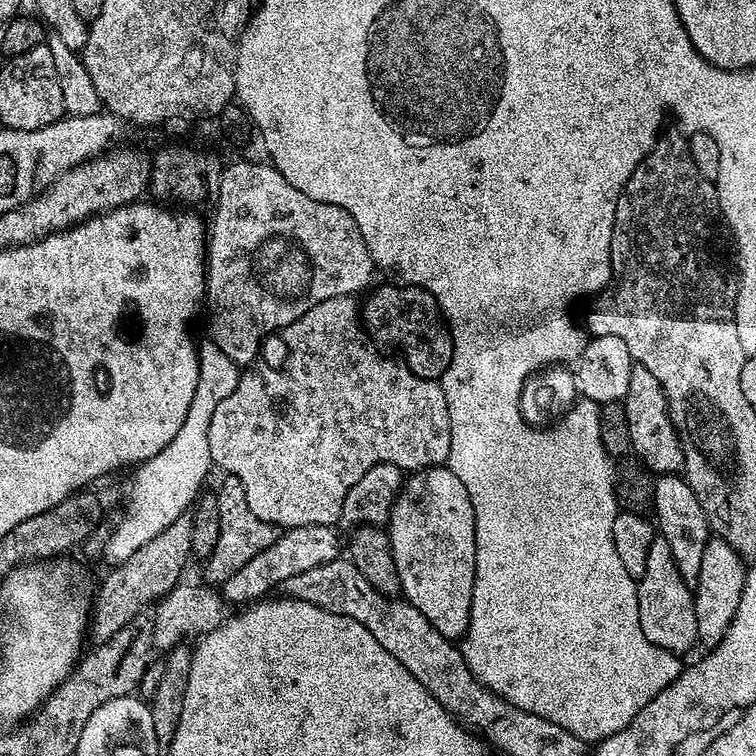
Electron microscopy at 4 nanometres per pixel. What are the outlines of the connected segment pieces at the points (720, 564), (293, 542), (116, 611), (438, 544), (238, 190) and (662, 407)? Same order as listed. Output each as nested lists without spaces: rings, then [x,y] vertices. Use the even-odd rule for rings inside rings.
[[[709,539],[706,550],[702,550],[702,570],[698,570],[698,578],[694,585],[694,618],[698,622],[697,641],[711,650],[722,642],[726,630],[730,630],[730,622],[738,610],[738,602],[742,602],[742,586],[746,571],[745,561],[725,540]]]
[[[311,524],[281,531],[262,554],[254,554],[242,570],[230,574],[222,585],[222,595],[229,605],[244,606],[251,602],[259,602],[283,585],[286,578],[294,578],[294,574],[306,574],[306,570],[314,570],[314,566],[322,566],[326,562],[337,559],[342,552],[342,540],[336,537],[337,529],[331,524]]]
[[[185,514],[162,530],[156,538],[151,538],[141,549],[135,551],[126,562],[115,565],[113,571],[100,584],[100,589],[95,589],[94,601],[90,606],[90,636],[96,642],[103,642],[118,634],[126,622],[135,616],[141,615],[144,608],[155,605],[164,599],[164,595],[177,584],[181,583],[184,567],[188,560],[193,559],[190,546],[190,530],[192,529],[191,515]]]
[[[447,466],[421,468],[413,471],[404,481],[399,496],[390,510],[386,525],[390,538],[390,550],[394,550],[394,566],[398,566],[398,578],[403,599],[413,604],[450,641],[459,641],[468,633],[470,606],[474,594],[474,566],[476,565],[476,527],[474,526],[474,502],[466,494],[466,486]]]
[[[236,160],[223,169],[220,185],[214,191],[216,213],[206,236],[206,308],[208,304],[208,332],[212,335],[209,337],[218,350],[241,366],[253,363],[254,352],[271,332],[279,333],[290,326],[290,322],[302,318],[318,302],[363,293],[373,283],[372,255],[362,230],[358,230],[358,222],[342,206],[318,202],[302,194],[271,163],[263,163]]]
[[[636,366],[630,374],[630,390],[622,401],[626,410],[626,422],[630,422],[632,452],[653,474],[680,474],[684,471],[684,447],[680,444],[680,433],[672,425],[664,388],[650,374],[650,370]]]

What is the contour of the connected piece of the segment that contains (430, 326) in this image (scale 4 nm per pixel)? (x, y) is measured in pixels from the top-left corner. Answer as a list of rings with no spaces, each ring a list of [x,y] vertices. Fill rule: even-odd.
[[[391,283],[381,288],[373,287],[363,297],[363,326],[381,352],[391,354],[399,363],[418,374],[418,378],[439,381],[450,366],[452,357],[452,334],[440,306],[424,288],[417,288],[415,284]]]

